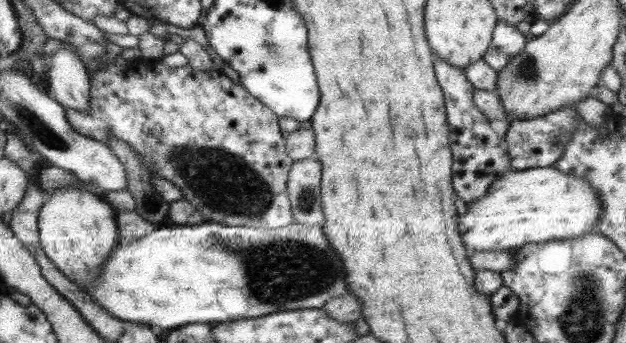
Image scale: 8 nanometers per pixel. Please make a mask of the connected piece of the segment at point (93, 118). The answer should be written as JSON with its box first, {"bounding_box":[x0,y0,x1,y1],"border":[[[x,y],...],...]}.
{"bounding_box":[65,59,294,229],"border":[[[138,59],[125,61],[123,67],[118,64],[104,66],[95,70],[90,76],[89,84],[89,102],[88,108],[84,112],[65,109],[65,117],[70,128],[88,137],[104,143],[107,141],[108,135],[114,135],[118,140],[126,142],[135,153],[141,154],[143,163],[146,163],[152,170],[154,176],[165,178],[167,181],[173,182],[186,199],[194,208],[202,215],[204,222],[213,222],[226,226],[247,226],[254,228],[275,229],[286,226],[294,222],[289,205],[287,195],[287,174],[290,170],[293,160],[286,154],[285,139],[280,133],[278,126],[278,116],[269,108],[266,108],[258,99],[254,99],[247,90],[226,77],[220,70],[213,68],[211,70],[200,71],[190,68],[187,64],[178,68],[170,68],[164,66],[160,60]]]}

